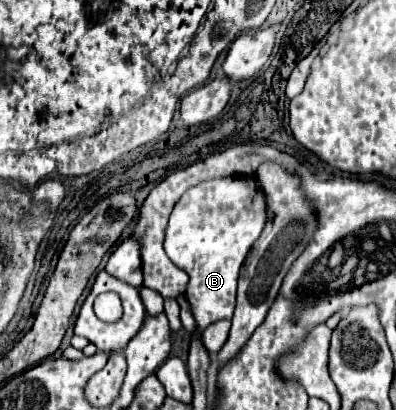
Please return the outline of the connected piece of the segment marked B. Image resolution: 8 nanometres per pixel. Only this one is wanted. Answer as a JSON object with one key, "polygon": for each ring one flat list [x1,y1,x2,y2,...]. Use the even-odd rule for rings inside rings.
{"polygon":[[222,176,188,188,176,202,164,238,168,258,188,276,186,300,200,330,218,320,230,320,236,302,240,266,266,224,268,204,256,176]]}

